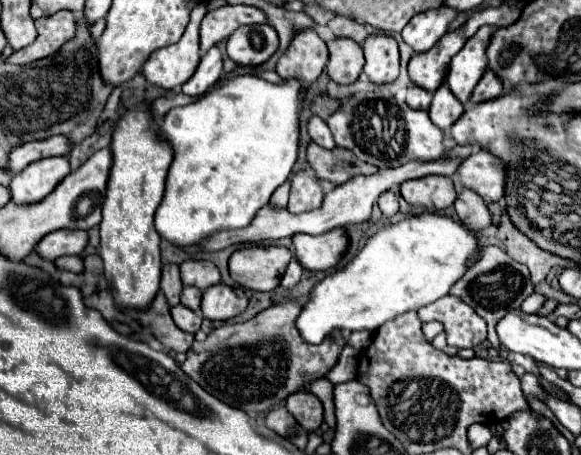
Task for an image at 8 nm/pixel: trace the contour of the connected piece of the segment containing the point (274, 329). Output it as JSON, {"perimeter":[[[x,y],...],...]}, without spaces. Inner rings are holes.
{"perimeter":[[[284,301],[264,309],[254,319],[214,329],[204,341],[192,343],[186,353],[188,357],[182,363],[182,371],[220,401],[232,407],[238,405],[238,409],[246,411],[248,415],[274,409],[290,393],[296,393],[308,387],[308,383],[326,377],[326,373],[336,365],[342,347],[346,345],[340,331],[332,331],[332,335],[328,335],[328,339],[324,339],[320,345],[304,343],[296,331],[296,315],[300,315],[300,307],[304,305],[298,301]]]}

